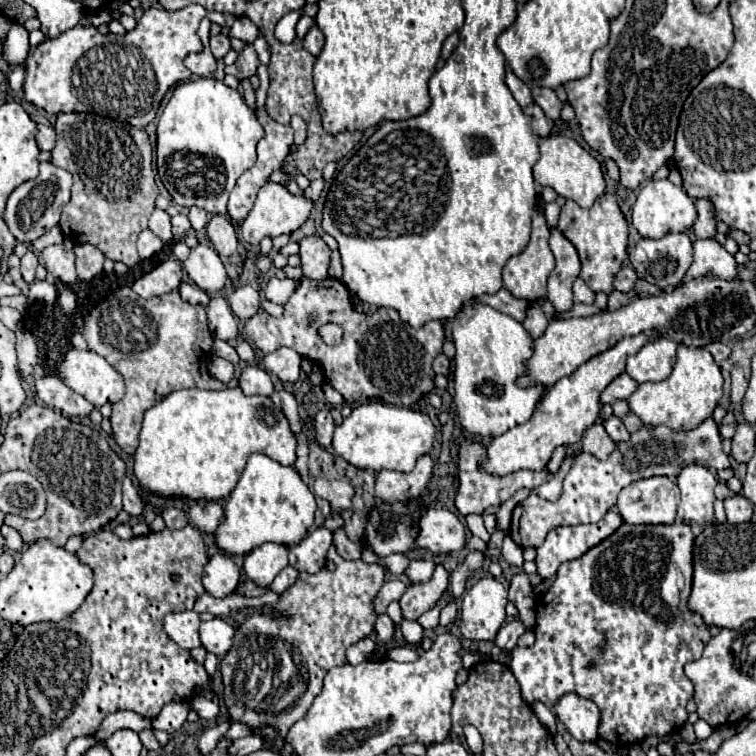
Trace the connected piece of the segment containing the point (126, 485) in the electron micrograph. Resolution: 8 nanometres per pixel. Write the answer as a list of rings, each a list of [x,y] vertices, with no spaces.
[[[123,478],[123,510],[131,516],[139,516],[143,512],[143,502],[139,496],[139,490],[135,488],[131,478]]]

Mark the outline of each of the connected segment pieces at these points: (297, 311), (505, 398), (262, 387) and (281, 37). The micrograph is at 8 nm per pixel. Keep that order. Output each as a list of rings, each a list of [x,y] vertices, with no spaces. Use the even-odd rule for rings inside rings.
[[[301,278],[283,308],[285,312],[279,318],[267,314],[265,310],[259,310],[253,318],[249,318],[243,326],[247,342],[263,354],[273,352],[279,346],[295,348],[301,356],[323,368],[321,372],[325,382],[341,392],[347,404],[381,398],[383,402],[395,406],[411,406],[413,402],[419,402],[423,394],[433,390],[435,374],[431,370],[431,360],[441,352],[445,342],[441,322],[431,322],[415,330],[405,324],[393,308],[379,308],[375,314],[369,314],[367,324],[367,314],[359,314],[353,304],[349,304],[347,288],[335,278]],[[313,312],[319,318],[315,324],[307,326],[307,316]],[[329,322],[343,326],[343,340],[335,346],[325,344],[319,336],[319,328]]]
[[[471,300],[465,302],[457,316],[453,318],[451,338],[457,348],[453,402],[461,426],[475,436],[493,438],[501,436],[503,432],[517,424],[529,422],[529,418],[535,414],[537,404],[547,392],[547,386],[533,384],[523,388],[517,384],[519,376],[527,374],[525,362],[533,356],[533,338],[523,328],[523,324],[479,300]],[[471,378],[489,378],[499,394],[493,396],[481,394],[477,386],[471,388]]]
[[[247,366],[239,376],[239,388],[243,390],[245,396],[251,396],[251,394],[269,396],[273,392],[273,382],[265,370],[257,366]]]
[[[295,10],[295,12],[289,12],[287,16],[283,16],[279,20],[279,24],[275,26],[275,38],[283,44],[289,44],[295,40],[295,26],[299,22],[299,18],[303,16],[301,10]]]

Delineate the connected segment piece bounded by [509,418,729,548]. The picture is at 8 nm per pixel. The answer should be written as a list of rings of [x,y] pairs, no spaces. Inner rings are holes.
[[[713,418],[703,420],[693,430],[677,430],[673,432],[667,426],[649,426],[643,424],[637,432],[631,434],[627,442],[619,442],[613,454],[601,462],[585,452],[577,452],[573,456],[573,466],[563,480],[563,494],[559,500],[549,502],[539,496],[529,496],[521,504],[513,508],[513,520],[509,534],[521,548],[531,546],[539,548],[547,534],[559,526],[573,526],[573,524],[591,524],[599,522],[609,508],[617,502],[617,494],[623,486],[651,476],[679,476],[679,472],[689,464],[701,464],[713,470],[729,468],[729,456],[723,452],[721,446],[723,438],[719,434],[719,426]]]

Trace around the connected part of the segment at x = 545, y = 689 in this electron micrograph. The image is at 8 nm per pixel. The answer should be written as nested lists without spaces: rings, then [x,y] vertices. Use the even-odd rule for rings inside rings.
[[[623,522],[609,538],[593,546],[589,552],[585,552],[581,558],[563,562],[557,570],[557,580],[549,588],[549,592],[539,600],[535,612],[537,612],[537,624],[535,624],[535,644],[531,648],[513,648],[511,650],[511,672],[517,678],[521,686],[521,696],[527,700],[527,704],[539,700],[545,706],[551,708],[551,704],[557,704],[557,700],[567,694],[575,692],[583,698],[593,700],[599,706],[601,712],[601,722],[599,722],[599,736],[613,744],[617,750],[619,748],[631,748],[641,744],[641,740],[649,736],[667,736],[677,732],[685,722],[687,722],[687,710],[685,704],[693,698],[693,684],[687,680],[683,666],[687,662],[699,660],[703,654],[703,648],[711,640],[709,626],[703,622],[703,618],[695,612],[689,610],[687,600],[691,594],[691,584],[693,584],[693,544],[695,544],[695,534],[689,524],[685,522],[673,522],[673,524],[643,524],[643,526],[633,526]]]

